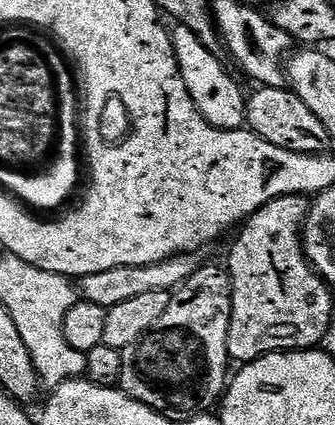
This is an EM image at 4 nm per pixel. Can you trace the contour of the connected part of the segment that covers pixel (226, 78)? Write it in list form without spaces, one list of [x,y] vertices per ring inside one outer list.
[[[175,26],[172,31],[174,56],[178,62],[178,73],[196,105],[196,109],[213,127],[221,131],[236,131],[246,123],[247,96],[242,95],[238,83],[226,72],[219,56],[201,43],[200,37],[186,26]]]

